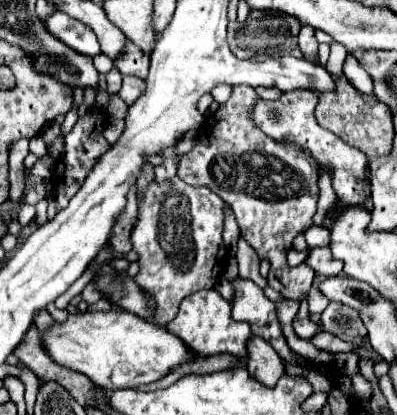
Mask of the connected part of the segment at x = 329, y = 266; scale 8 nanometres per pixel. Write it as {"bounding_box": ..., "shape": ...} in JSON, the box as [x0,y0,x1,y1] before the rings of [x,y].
{"bounding_box":[306,246,343,277],"shape":[[[329,246],[310,249],[306,257],[306,265],[310,265],[316,273],[326,277],[340,275],[343,271],[343,262],[333,257]]]}

